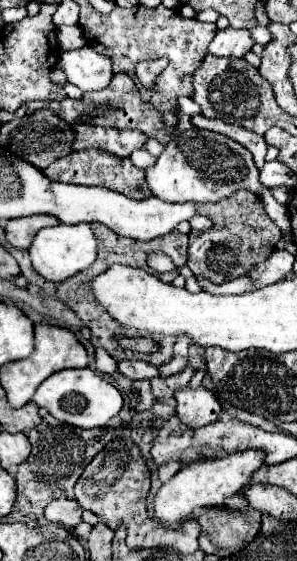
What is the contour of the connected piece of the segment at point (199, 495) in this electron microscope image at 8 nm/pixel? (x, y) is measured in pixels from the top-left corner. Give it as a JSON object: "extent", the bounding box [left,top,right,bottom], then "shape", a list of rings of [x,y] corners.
{"extent":[153,450,265,526],"shape":[[[247,450],[247,452],[231,454],[229,458],[203,460],[203,462],[195,462],[195,464],[181,468],[169,482],[165,482],[159,488],[157,496],[153,498],[155,518],[163,526],[175,526],[175,524],[185,522],[185,518],[189,518],[195,508],[223,506],[229,496],[237,494],[239,490],[243,490],[249,484],[251,474],[263,464],[263,460],[265,460],[265,452]]]}

